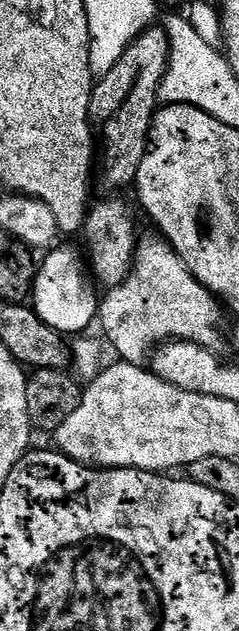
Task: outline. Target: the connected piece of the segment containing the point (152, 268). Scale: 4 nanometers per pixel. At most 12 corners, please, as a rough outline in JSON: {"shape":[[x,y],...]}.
{"shape":[[167,239],[137,242],[98,303],[123,362],[217,346],[220,300]]}

